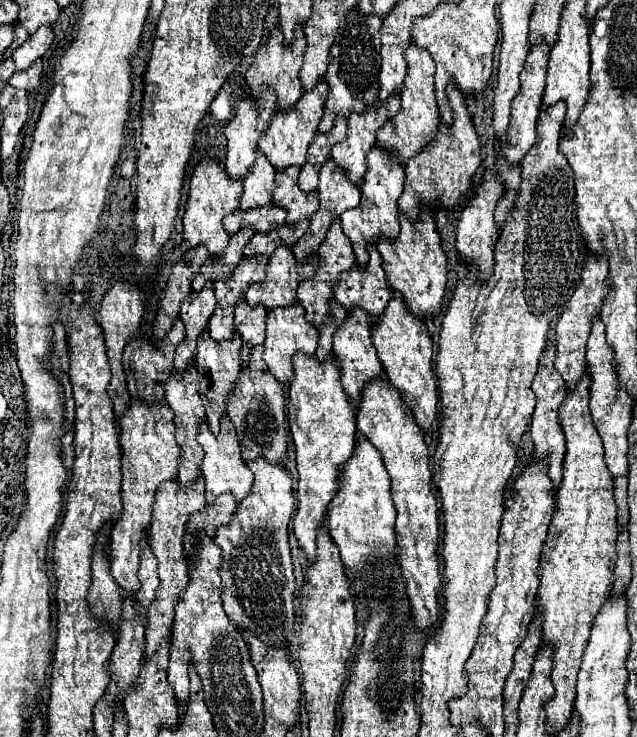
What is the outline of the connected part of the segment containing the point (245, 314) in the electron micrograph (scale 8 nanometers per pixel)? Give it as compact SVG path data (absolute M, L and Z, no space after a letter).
M244 299L236 305L234 325L242 337L242 347L254 347L266 339L266 307L248 307Z

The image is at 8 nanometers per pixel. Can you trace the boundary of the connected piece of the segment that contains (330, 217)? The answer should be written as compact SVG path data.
M332 157L326 159L326 163L320 167L318 193L320 193L320 207L318 207L318 213L310 219L310 227L308 227L308 231L304 233L304 239L298 239L298 243L294 243L294 247L292 247L292 251L294 251L294 255L296 255L296 259L298 259L300 263L304 263L310 253L318 251L318 247L322 245L322 241L324 241L324 237L326 237L326 231L328 231L328 227L332 225L332 221L336 221L342 211L352 209L352 207L356 207L356 203L360 203L360 189L358 189L358 185L348 183L348 177L346 177L344 169L342 169L340 165L336 165L336 161L334 161Z

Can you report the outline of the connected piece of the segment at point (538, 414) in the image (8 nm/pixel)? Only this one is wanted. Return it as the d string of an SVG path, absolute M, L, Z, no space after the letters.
M550 341L540 357L538 363L538 373L532 381L532 391L536 395L536 409L532 415L532 423L530 423L530 435L534 441L534 459L550 459L550 469L548 475L554 483L554 487L558 489L560 481L562 481L562 461L564 461L564 453L566 453L566 441L562 435L562 427L558 423L558 407L566 397L566 383L560 377L560 373L554 369L554 355L556 355L556 343Z

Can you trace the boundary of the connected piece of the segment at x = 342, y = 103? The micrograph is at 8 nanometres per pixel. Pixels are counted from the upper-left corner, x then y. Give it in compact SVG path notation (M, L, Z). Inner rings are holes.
M354 7L354 11L348 13L346 23L338 27L336 39L328 55L328 71L324 75L330 87L330 93L328 93L328 99L324 101L324 115L320 119L318 131L322 133L330 131L338 115L348 117L350 113L364 113L370 105L378 103L380 25L382 25L382 19L376 19L376 15L360 15L360 11Z

